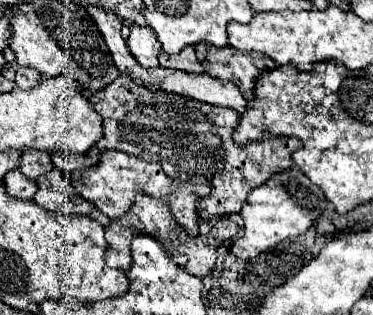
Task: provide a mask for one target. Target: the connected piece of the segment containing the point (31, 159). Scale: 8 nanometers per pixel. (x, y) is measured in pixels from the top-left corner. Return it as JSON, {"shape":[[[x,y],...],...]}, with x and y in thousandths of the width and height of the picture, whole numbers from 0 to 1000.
{"shape":[[[59,476],[54,495],[54,546],[70,552],[80,571],[102,571],[107,559],[129,552],[139,540],[134,489],[118,476]]]}

